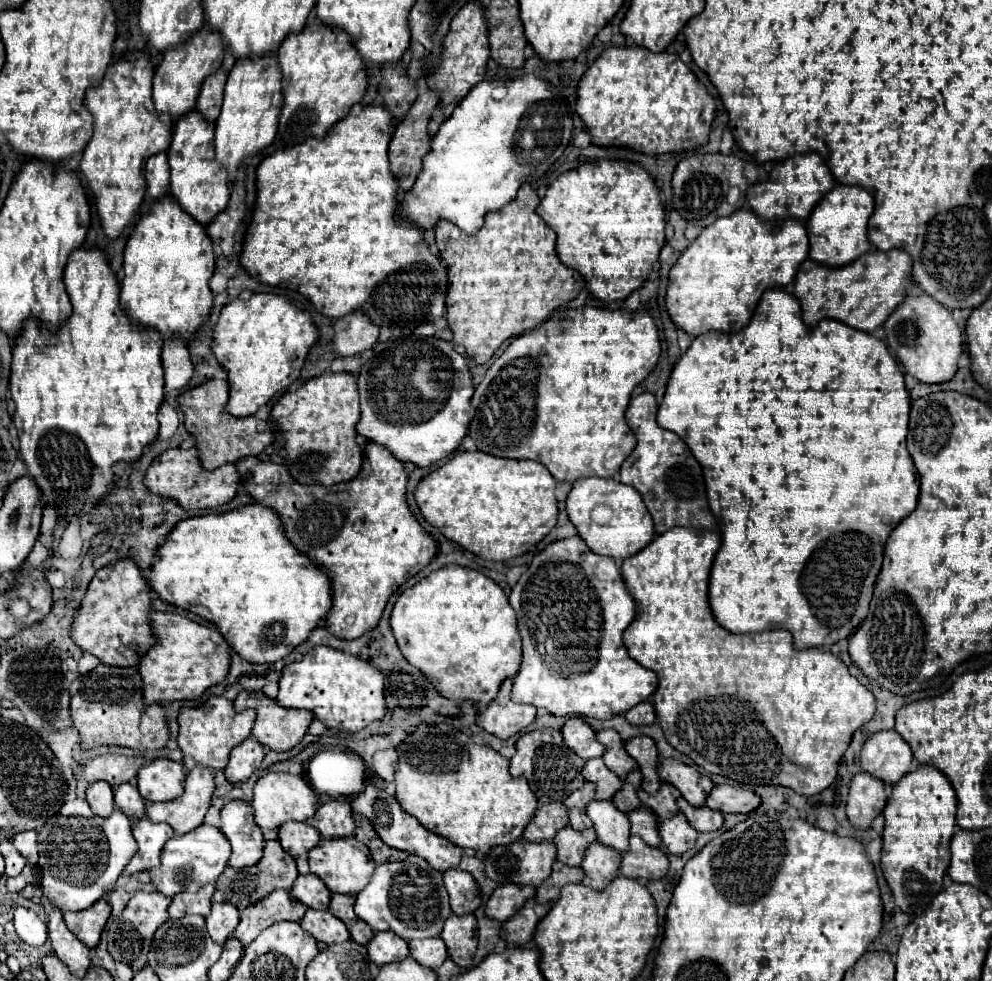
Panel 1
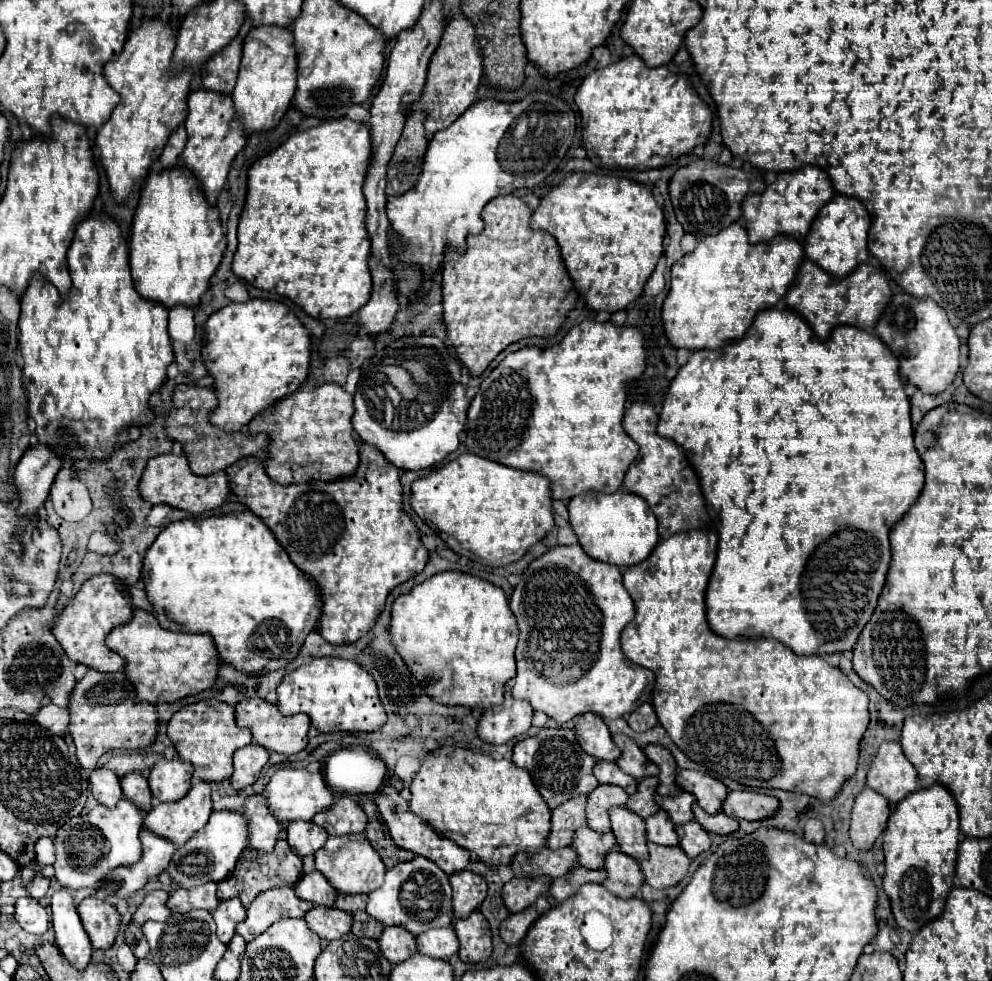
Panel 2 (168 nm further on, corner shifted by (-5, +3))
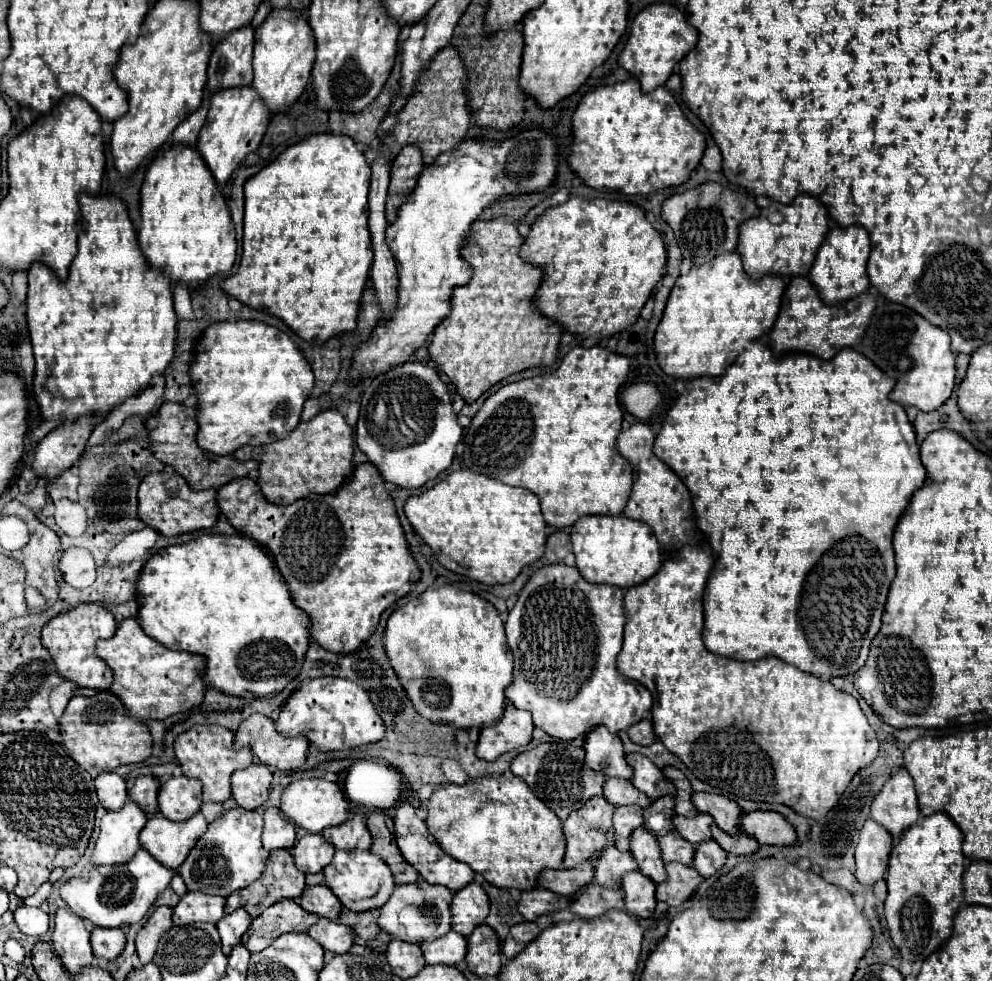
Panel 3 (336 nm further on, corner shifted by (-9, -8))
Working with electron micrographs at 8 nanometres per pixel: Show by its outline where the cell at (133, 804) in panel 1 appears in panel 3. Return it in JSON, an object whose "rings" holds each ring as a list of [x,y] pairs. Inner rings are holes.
{"rings":[[[140,775],[140,777],[136,777],[134,787],[128,791],[130,799],[136,801],[144,809],[144,813],[148,817],[152,817],[152,815],[158,813],[158,803],[156,803],[158,787],[160,787],[160,781],[156,777],[152,777],[152,775]]]}

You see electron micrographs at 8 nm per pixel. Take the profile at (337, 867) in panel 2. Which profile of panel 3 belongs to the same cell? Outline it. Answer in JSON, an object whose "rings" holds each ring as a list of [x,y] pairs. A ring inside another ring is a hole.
{"rings":[[[360,849],[336,851],[332,863],[324,869],[324,879],[332,893],[340,899],[340,903],[350,911],[370,911],[384,907],[396,887],[390,867],[382,859],[378,859],[378,855]]]}

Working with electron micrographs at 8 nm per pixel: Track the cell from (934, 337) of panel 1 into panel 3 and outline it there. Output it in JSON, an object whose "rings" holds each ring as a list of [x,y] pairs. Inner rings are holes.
{"rings":[[[884,297],[876,299],[872,321],[860,341],[860,353],[896,381],[888,399],[900,403],[902,407],[912,405],[930,413],[944,405],[952,395],[956,355],[950,349],[948,333],[900,303],[890,303]]]}

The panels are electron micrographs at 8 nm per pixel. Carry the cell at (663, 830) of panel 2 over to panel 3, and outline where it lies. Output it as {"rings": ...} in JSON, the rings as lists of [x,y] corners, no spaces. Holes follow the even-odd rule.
{"rings":[[[670,831],[668,835],[660,837],[660,847],[662,847],[662,859],[668,861],[678,861],[684,865],[692,865],[694,861],[694,845],[688,843],[678,835],[678,831]]]}

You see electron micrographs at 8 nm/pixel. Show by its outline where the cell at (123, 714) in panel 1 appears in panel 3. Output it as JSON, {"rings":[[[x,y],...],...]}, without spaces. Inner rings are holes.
{"rings":[[[108,691],[94,697],[72,697],[66,711],[58,719],[58,725],[68,755],[92,777],[120,765],[142,763],[152,755],[152,737],[148,727],[142,721],[128,717],[122,701]]]}

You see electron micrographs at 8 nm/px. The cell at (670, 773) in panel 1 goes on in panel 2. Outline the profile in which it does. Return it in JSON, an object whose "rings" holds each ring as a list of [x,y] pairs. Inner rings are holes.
{"rings":[[[678,770],[678,776],[676,776],[676,784],[684,790],[684,792],[690,792],[696,796],[696,802],[708,812],[708,814],[714,814],[714,812],[720,812],[720,806],[728,794],[726,786],[700,772],[700,770]]]}

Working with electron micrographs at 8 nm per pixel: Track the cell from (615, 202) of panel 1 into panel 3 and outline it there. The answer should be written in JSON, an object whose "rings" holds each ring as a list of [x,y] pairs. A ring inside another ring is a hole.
{"rings":[[[572,197],[564,205],[546,209],[532,223],[520,255],[546,275],[532,299],[536,311],[560,323],[564,331],[582,337],[612,337],[634,325],[640,309],[666,273],[666,249],[660,233],[646,221],[640,207],[626,201],[584,201],[582,197]]]}

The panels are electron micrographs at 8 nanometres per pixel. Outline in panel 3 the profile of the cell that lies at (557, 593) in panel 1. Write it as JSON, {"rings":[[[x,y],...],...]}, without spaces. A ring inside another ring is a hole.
{"rings":[[[554,563],[530,575],[516,605],[508,613],[504,627],[508,647],[514,653],[514,681],[506,689],[506,699],[512,701],[514,707],[530,711],[534,725],[548,735],[572,741],[578,735],[586,735],[596,725],[606,725],[610,733],[620,733],[642,721],[650,711],[652,695],[648,689],[628,681],[616,669],[616,655],[622,649],[622,631],[626,623],[622,599],[620,587],[586,583],[576,567]]]}

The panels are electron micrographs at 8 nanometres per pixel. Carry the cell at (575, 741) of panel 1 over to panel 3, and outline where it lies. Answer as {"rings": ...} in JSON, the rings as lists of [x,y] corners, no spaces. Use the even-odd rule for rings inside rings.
{"rings":[[[598,725],[586,735],[586,765],[602,771],[606,777],[630,779],[632,767],[626,763],[626,753],[618,735],[612,735],[604,725]]]}

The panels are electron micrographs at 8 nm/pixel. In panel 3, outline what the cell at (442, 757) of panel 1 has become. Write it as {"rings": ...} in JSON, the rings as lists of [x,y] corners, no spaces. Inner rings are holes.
{"rings":[[[514,775],[480,777],[466,785],[442,785],[428,801],[428,831],[454,859],[482,873],[490,885],[532,891],[544,869],[562,869],[566,841],[562,821]]]}

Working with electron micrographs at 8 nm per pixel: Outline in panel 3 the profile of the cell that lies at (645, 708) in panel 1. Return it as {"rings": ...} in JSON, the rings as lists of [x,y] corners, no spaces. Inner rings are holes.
{"rings":[[[648,719],[632,725],[628,729],[628,737],[636,743],[636,745],[652,745],[656,741],[656,735],[654,735],[654,729],[652,729],[652,723]]]}

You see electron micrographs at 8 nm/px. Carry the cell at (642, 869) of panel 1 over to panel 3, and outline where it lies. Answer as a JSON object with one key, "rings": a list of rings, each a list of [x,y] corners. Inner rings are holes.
{"rings":[[[666,863],[666,873],[668,881],[658,885],[656,897],[658,901],[664,901],[674,907],[680,907],[688,897],[692,897],[692,893],[704,881],[694,867],[682,863]]]}

